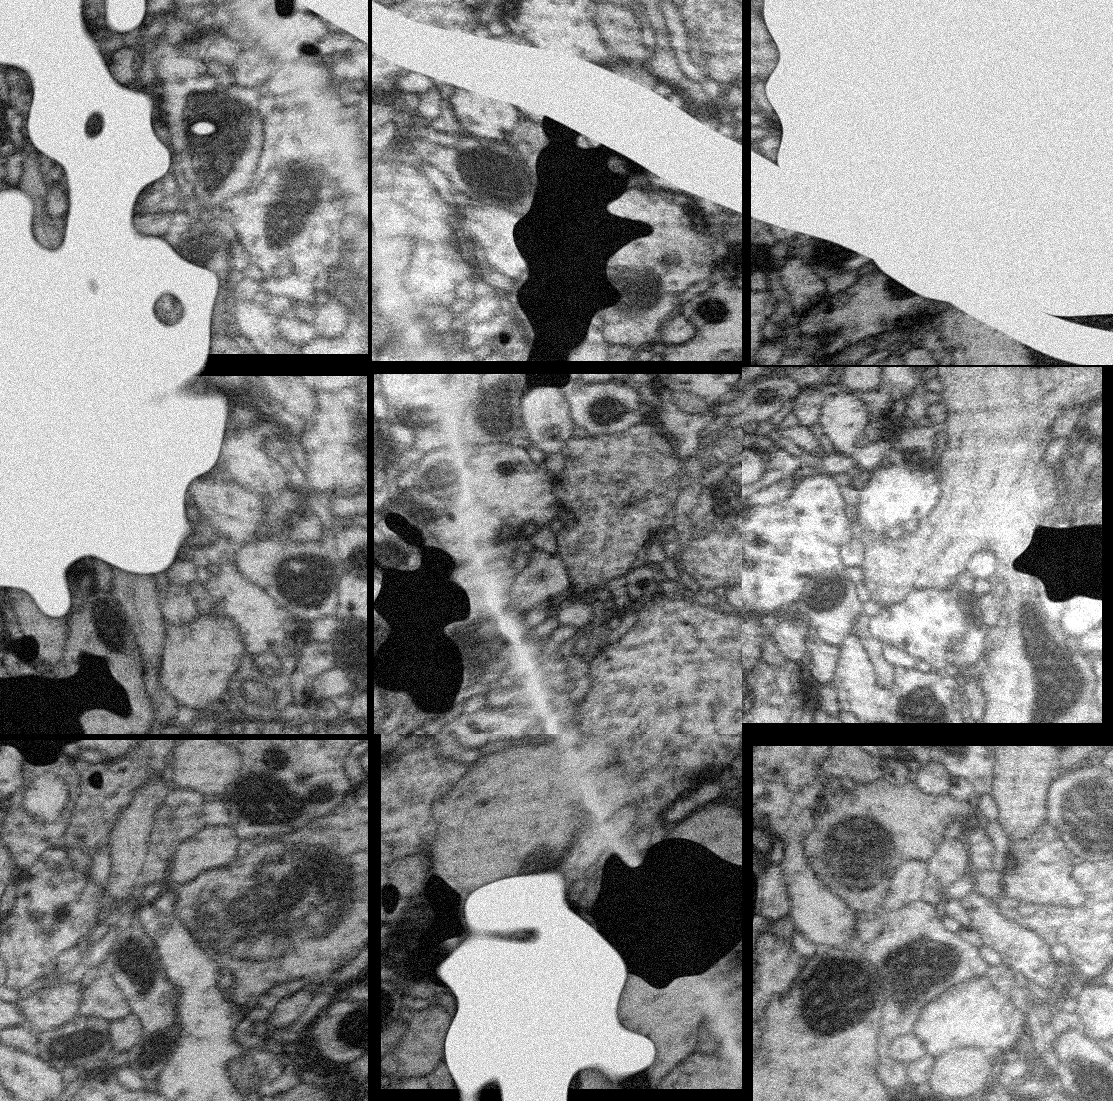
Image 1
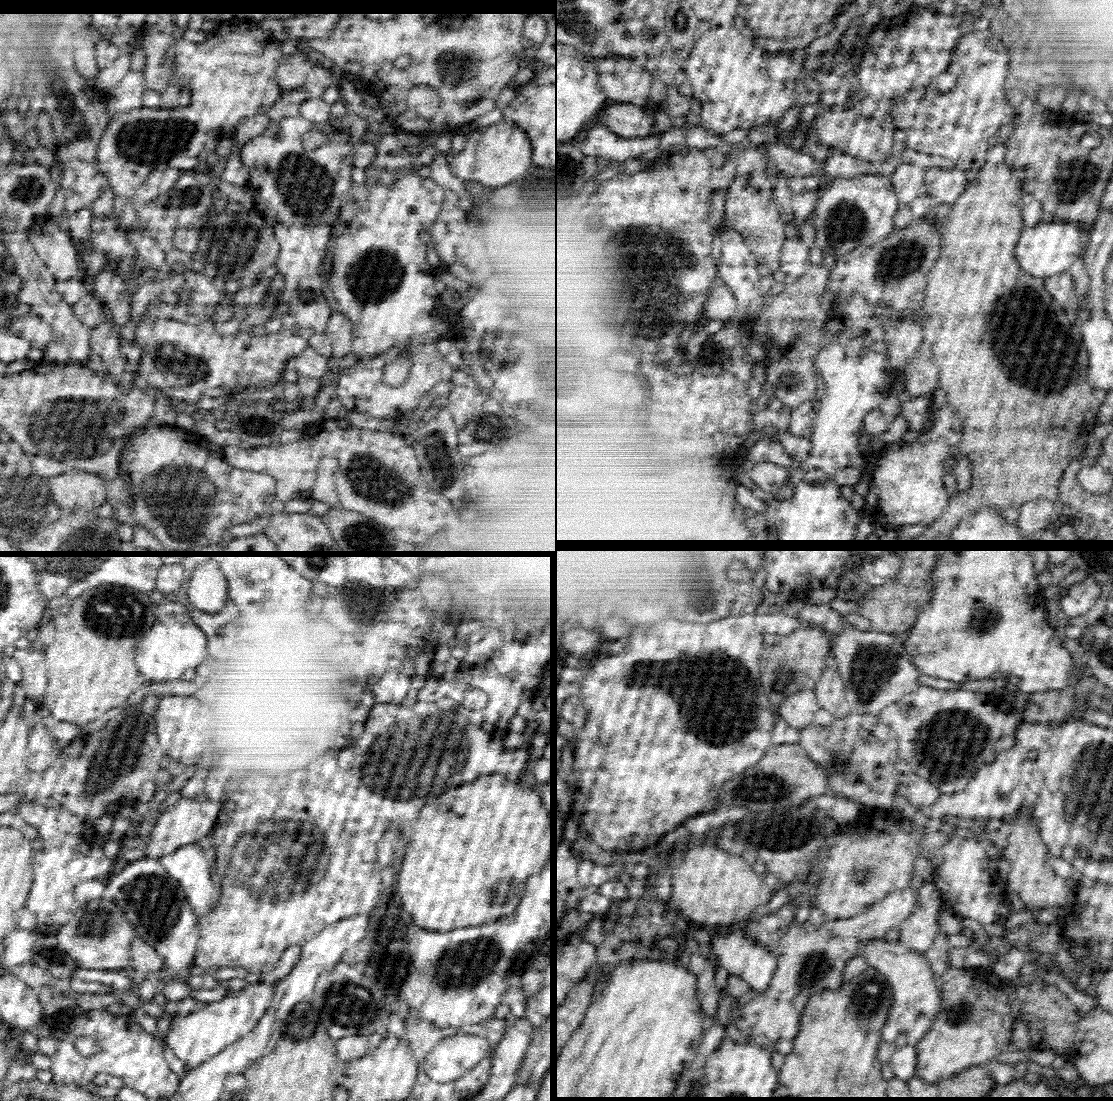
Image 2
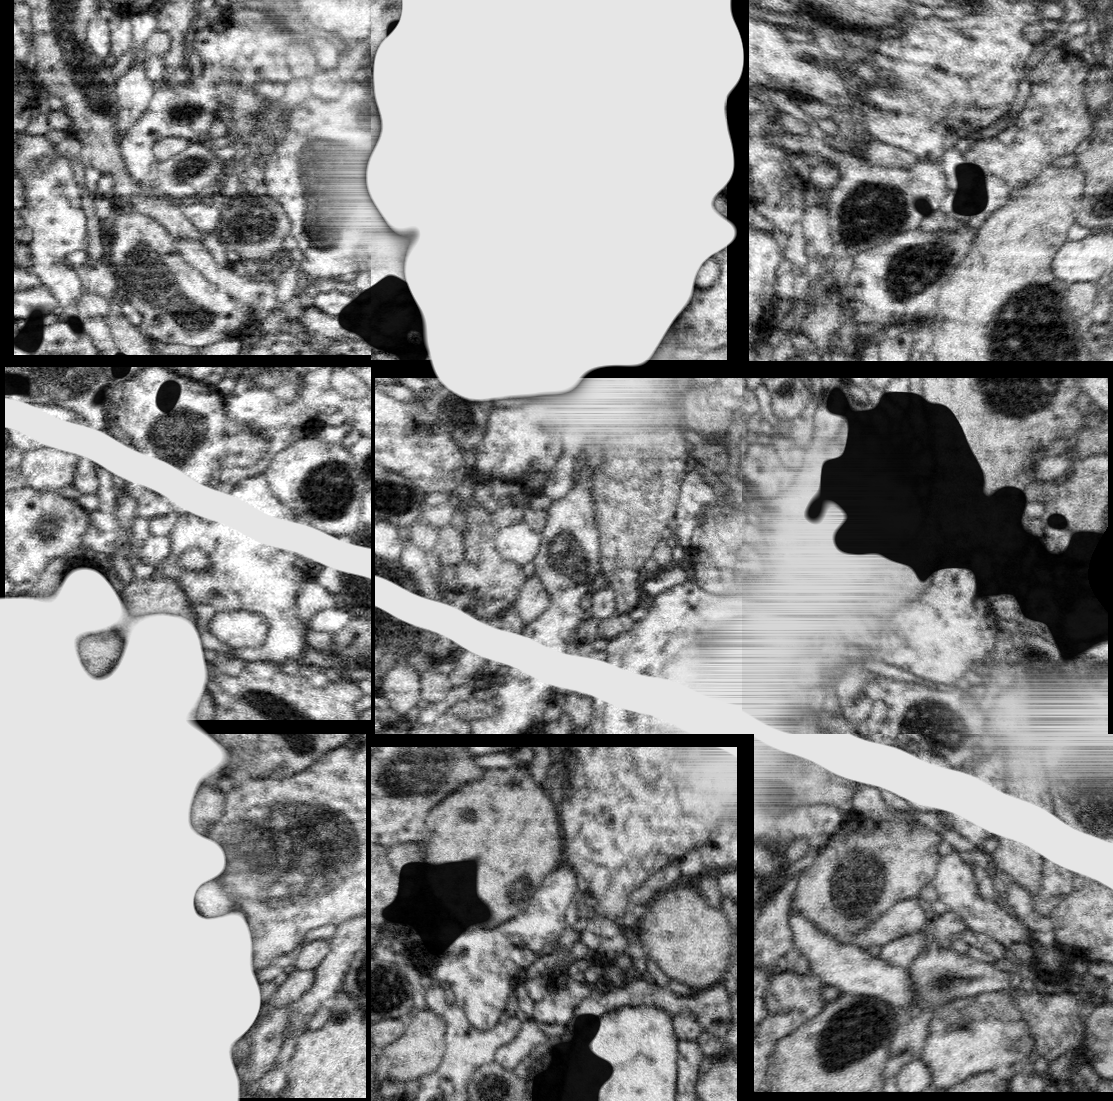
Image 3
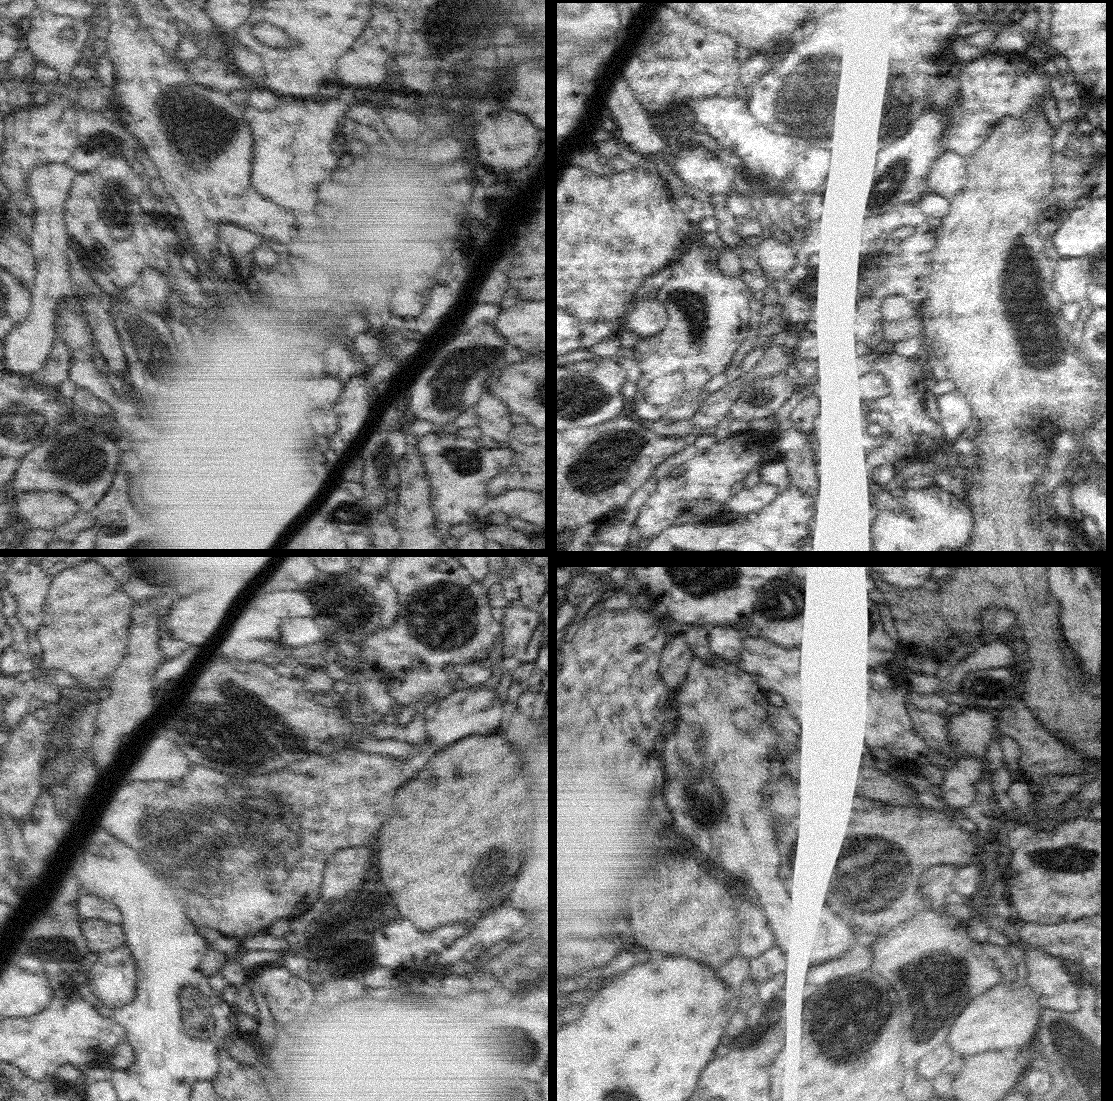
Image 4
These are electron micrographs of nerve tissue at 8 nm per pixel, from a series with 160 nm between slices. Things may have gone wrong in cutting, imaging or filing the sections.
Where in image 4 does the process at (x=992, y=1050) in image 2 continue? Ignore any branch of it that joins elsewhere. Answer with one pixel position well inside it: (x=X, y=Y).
(x=1006, y=1016)

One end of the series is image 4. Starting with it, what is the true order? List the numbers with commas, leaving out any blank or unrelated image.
4, 1, 3, 2

